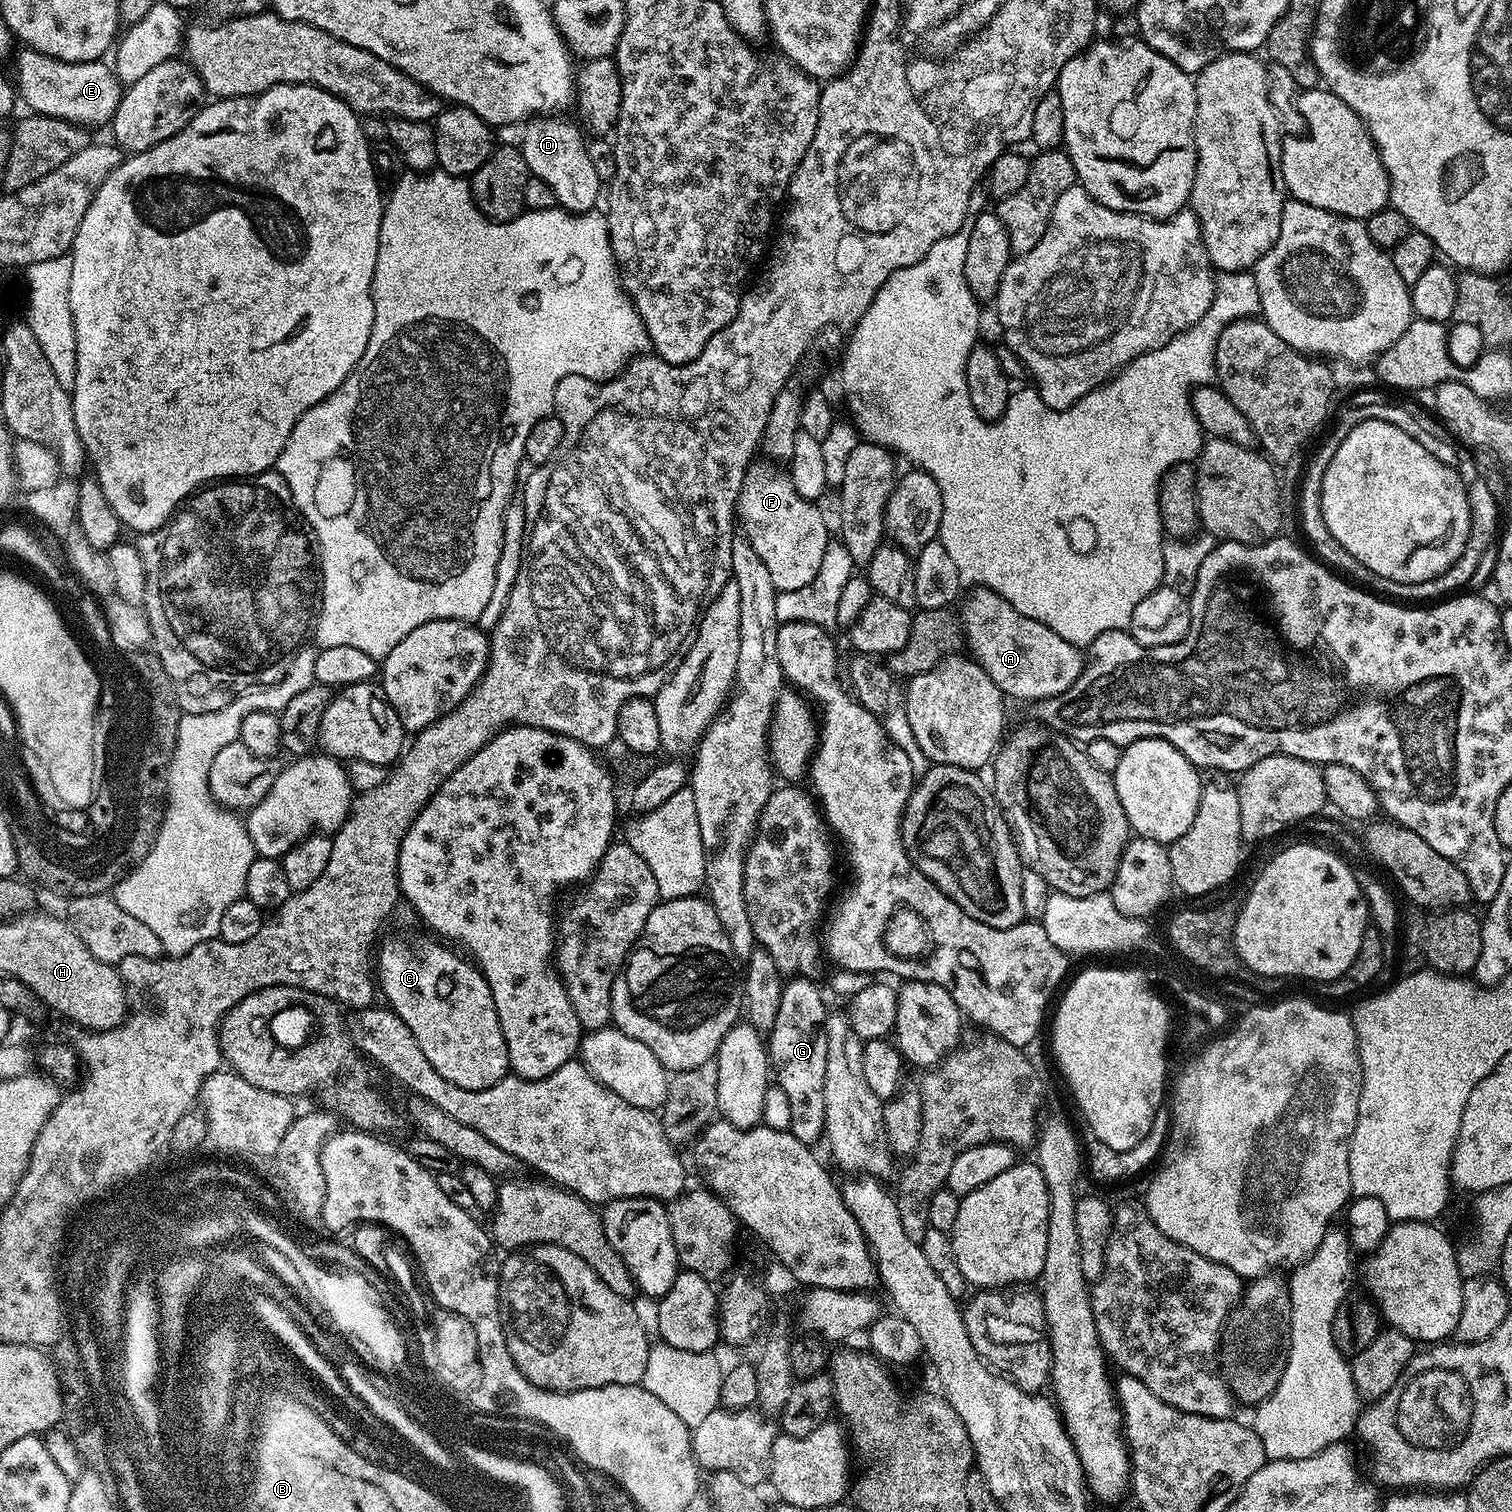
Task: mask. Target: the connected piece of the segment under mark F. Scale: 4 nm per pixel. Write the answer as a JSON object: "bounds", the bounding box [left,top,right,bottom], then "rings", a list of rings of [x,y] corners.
{"bounds":[738,462,830,592],"rings":[[[759,462],[753,463],[748,469],[748,475],[744,478],[744,485],[740,491],[738,501],[738,516],[744,519],[743,535],[750,538],[750,546],[754,546],[758,558],[766,570],[770,570],[770,578],[774,578],[774,586],[781,592],[801,589],[808,582],[812,582],[818,574],[818,568],[822,563],[823,555],[830,543],[828,537],[828,524],[824,521],[824,512],[819,503],[802,498],[798,490],[794,490],[794,482],[791,475],[775,472]]]}

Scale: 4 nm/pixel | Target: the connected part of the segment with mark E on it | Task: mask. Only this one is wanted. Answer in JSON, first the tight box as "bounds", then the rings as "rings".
{"bounds":[14,46,122,125],"rings":[[[27,46],[19,49],[16,56],[16,76],[14,84],[19,99],[25,109],[38,116],[62,118],[71,124],[107,125],[118,110],[122,95],[122,85],[116,79],[115,71],[104,62],[91,60],[85,64],[71,64],[50,58]]]}

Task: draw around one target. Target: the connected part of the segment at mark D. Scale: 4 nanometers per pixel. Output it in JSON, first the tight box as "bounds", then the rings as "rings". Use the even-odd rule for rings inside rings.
{"bounds":[518,114,602,214],"rings":[[[541,114],[527,121],[523,125],[524,141],[519,141],[518,147],[529,173],[550,186],[559,207],[573,214],[591,212],[597,207],[596,199],[602,196],[602,178],[596,169],[596,161],[588,153],[585,133],[564,118],[560,114]]]}

